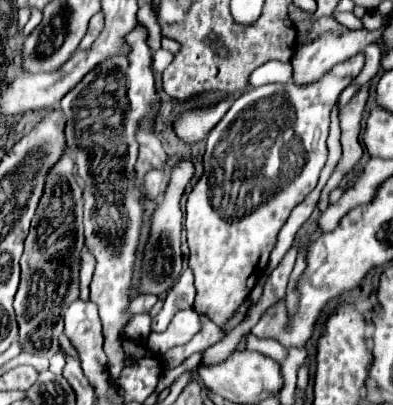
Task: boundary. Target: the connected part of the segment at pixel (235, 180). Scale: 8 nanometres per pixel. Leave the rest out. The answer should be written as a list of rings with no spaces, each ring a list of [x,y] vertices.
[[[357,54],[319,82],[297,86],[293,80],[287,84],[267,84],[251,88],[235,98],[233,106],[225,114],[225,120],[213,128],[207,136],[207,150],[203,156],[205,172],[187,198],[187,244],[189,244],[189,268],[195,278],[195,304],[193,310],[207,314],[217,326],[225,324],[235,308],[249,296],[259,276],[265,272],[269,254],[277,242],[281,226],[287,222],[291,210],[305,200],[305,196],[317,186],[319,172],[327,160],[327,134],[329,112],[339,94],[351,84],[351,80],[363,70],[365,54]]]

